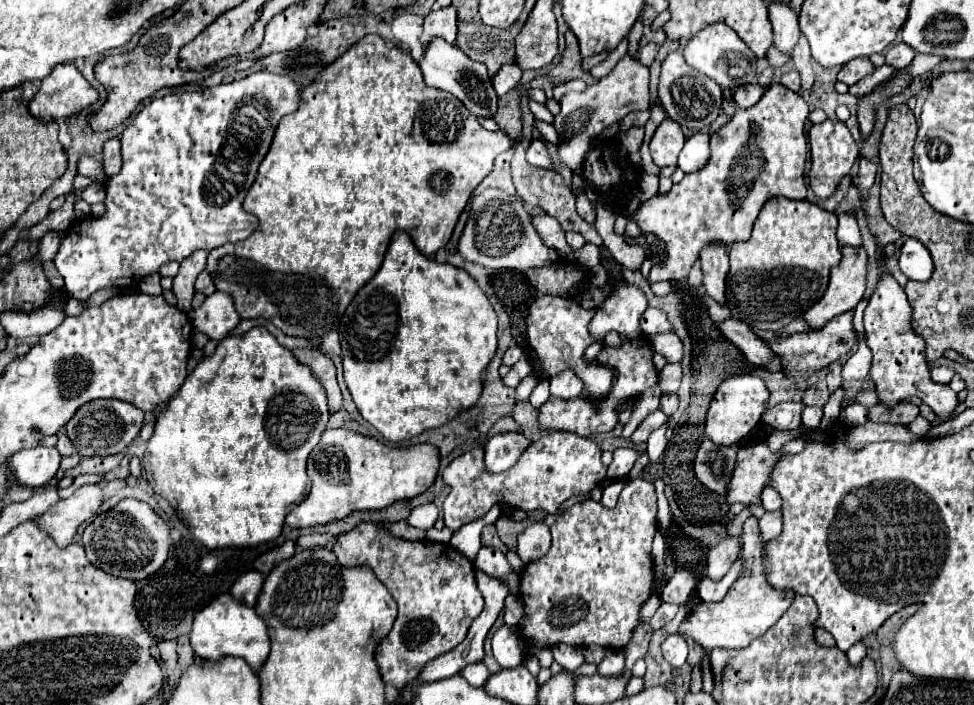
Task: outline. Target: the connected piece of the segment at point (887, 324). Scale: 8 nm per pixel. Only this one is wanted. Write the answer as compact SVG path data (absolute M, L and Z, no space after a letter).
M885 275L865 309L865 343L873 353L869 377L877 385L877 405L893 409L907 397L915 395L921 397L923 403L927 403L941 419L947 419L957 407L957 393L949 385L941 385L931 379L931 367L925 359L925 341L921 341L921 337L913 331L911 319L911 305L905 291L895 279Z

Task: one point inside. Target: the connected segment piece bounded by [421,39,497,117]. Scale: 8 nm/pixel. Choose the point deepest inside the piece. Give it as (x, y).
(445, 67)

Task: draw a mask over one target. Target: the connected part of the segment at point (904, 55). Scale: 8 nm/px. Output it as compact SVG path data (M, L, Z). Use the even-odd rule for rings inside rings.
M899 43L885 53L885 63L895 69L905 69L913 61L913 57L915 57L915 51L911 47L907 47L905 43Z

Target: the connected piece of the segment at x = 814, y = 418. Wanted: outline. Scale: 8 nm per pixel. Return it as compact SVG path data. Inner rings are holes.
M805 407L803 413L801 413L801 423L807 425L807 427L819 427L821 423L821 409L817 407Z

